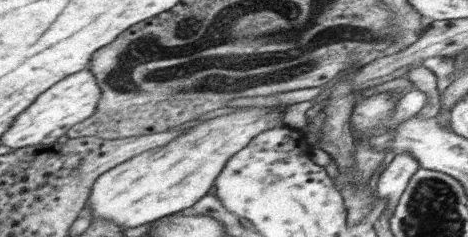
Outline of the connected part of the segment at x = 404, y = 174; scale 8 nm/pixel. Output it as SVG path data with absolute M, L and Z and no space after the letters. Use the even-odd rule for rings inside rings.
M407 152L395 154L389 166L381 173L377 181L377 198L385 199L387 207L384 213L393 213L403 195L411 176L420 168L417 159Z

